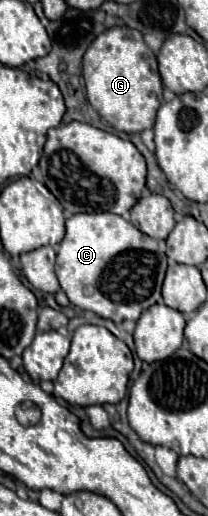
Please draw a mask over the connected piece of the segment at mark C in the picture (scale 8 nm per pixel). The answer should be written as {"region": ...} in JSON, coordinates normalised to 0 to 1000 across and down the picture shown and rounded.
{"region":[[[514,411],[341,419],[264,508],[293,562],[341,589],[457,605],[486,616],[524,616],[553,628],[668,620],[688,601],[774,585],[793,523],[803,496],[764,481],[764,469],[668,450],[582,419]]]}

